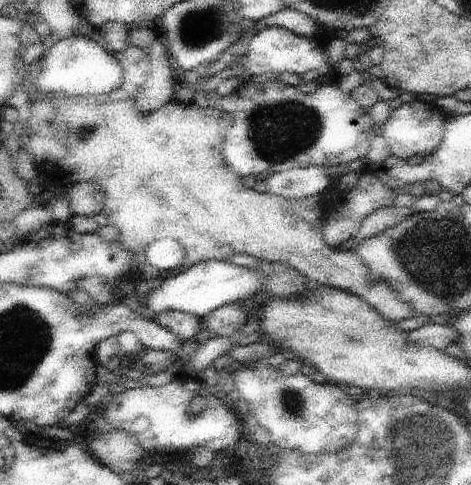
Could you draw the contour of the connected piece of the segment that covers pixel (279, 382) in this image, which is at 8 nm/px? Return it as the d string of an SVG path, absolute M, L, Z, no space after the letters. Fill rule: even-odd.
M256 359L256 362L242 362L241 367L230 372L235 389L240 393L240 399L248 402L251 415L251 424L267 430L274 445L282 450L296 450L302 454L334 454L342 448L348 448L354 438L358 436L358 415L356 402L351 396L342 392L334 382L318 384L308 376L301 374L282 374L279 367L268 364L267 359Z

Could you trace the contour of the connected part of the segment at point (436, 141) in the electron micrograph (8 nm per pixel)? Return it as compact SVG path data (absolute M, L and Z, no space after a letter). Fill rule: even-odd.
M419 99L411 102L404 102L398 109L393 110L390 118L384 122L379 129L386 140L391 155L407 159L411 156L421 156L432 154L438 149L442 138L444 138L444 126L446 126L446 114L436 104L429 104Z

